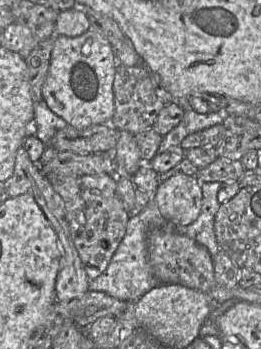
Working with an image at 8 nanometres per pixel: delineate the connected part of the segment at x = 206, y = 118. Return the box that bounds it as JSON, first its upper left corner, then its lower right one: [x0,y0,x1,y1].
[157,99,228,154]

